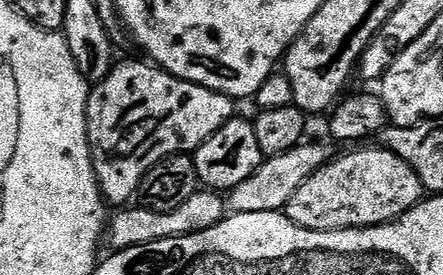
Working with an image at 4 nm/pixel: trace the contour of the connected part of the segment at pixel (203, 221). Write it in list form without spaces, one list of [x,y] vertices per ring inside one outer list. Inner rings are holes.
[[[201,190],[195,192],[190,198],[186,198],[186,202],[182,202],[182,206],[178,206],[169,212],[156,212],[153,208],[145,208],[143,206],[131,208],[117,211],[120,213],[117,216],[115,213],[106,225],[106,240],[107,243],[113,244],[113,249],[133,248],[134,246],[142,246],[143,244],[158,242],[166,238],[185,236],[186,234],[194,234],[195,232],[206,230],[224,219],[226,215],[226,200],[221,193],[215,190]]]

